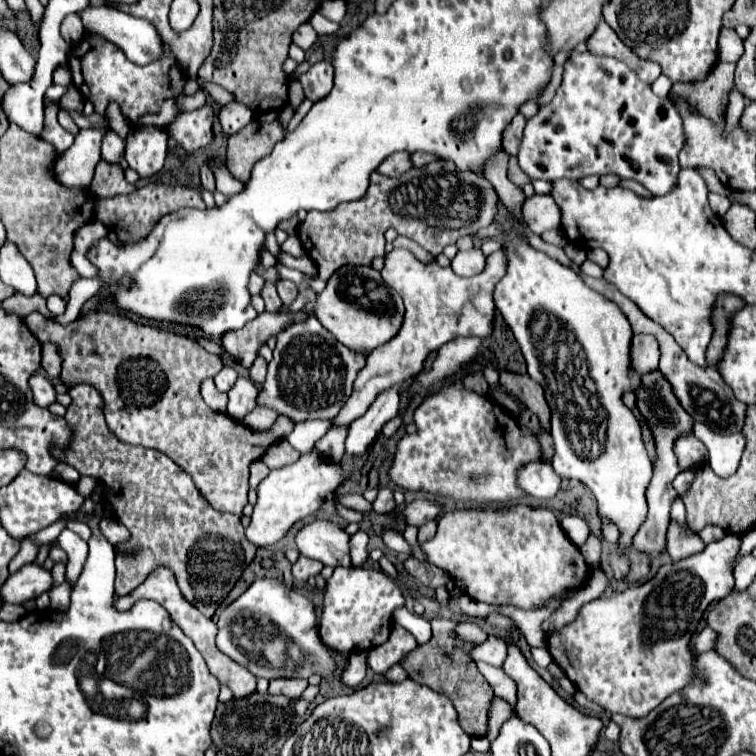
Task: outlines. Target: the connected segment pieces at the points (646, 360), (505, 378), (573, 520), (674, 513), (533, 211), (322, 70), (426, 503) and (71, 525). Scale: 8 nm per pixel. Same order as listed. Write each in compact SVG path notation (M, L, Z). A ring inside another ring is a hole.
M637 334L631 340L631 372L645 374L659 364L659 344L653 336Z
M503 372L499 382L511 396L515 396L521 404L525 404L525 408L529 408L539 418L541 426L549 432L551 412L543 398L543 388L537 382L533 382L529 376L519 376L519 374L509 374L509 372Z
M563 516L561 518L561 528L575 546L581 546L589 536L589 526L579 516Z
M677 496L675 500L673 500L673 508L671 508L671 518L679 520L679 522L681 522L681 526L685 526L685 528L687 528L687 522L685 522L685 504L681 502L681 498L679 498L679 496Z
M531 196L523 204L523 220L535 234L543 234L545 230L561 228L561 210L553 196Z
M319 62L311 66L303 76L299 76L299 82L303 84L305 96L311 102L317 102L333 88L333 66L329 62Z
M413 500L403 510L401 518L403 518L403 522L409 522L413 526L423 526L429 520L435 520L439 516L441 508L443 508L441 502L433 502L433 500Z
M71 520L71 522L67 522L67 530L75 532L75 534L81 536L83 540L89 540L89 536L91 536L91 530L89 530L89 526L87 526L85 522L75 522L75 520Z

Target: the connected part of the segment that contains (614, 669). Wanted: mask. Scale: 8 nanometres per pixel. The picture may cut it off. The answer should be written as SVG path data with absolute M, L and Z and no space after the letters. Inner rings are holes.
M725 536L715 544L707 544L697 556L661 566L659 572L641 586L633 586L609 598L597 598L585 604L571 624L565 624L547 636L547 650L553 662L565 672L577 690L585 694L587 700L597 702L611 714L623 714L629 718L647 716L667 696L681 692L681 688L689 686L695 678L695 654L689 648L691 638L697 632L707 608L733 592L733 564L739 548L741 538Z

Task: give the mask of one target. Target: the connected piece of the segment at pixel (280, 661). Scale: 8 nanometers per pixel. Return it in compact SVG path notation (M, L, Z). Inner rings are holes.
M255 580L237 602L227 606L219 620L217 646L229 658L249 668L257 678L309 678L311 674L329 676L335 670L335 660L321 644L315 628L315 608L311 600L297 590L289 590L279 580ZM245 612L263 614L261 620L247 620Z

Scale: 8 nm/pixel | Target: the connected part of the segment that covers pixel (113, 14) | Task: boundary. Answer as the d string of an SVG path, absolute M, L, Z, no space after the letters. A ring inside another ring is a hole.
M87 6L85 10L79 12L79 16L81 16L81 22L85 26L85 32L99 34L99 36L111 40L113 44L119 44L119 48L135 64L149 64L161 56L161 44L163 42L161 42L157 30L153 28L153 24L149 24L143 18L129 16L129 14L115 10L115 8L109 8L109 6Z

